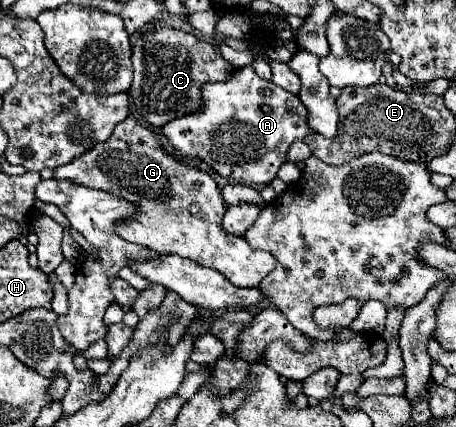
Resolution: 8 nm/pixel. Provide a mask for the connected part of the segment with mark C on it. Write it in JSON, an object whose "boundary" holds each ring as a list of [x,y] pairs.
{"boundary":[[[157,26],[137,38],[137,44],[133,46],[133,72],[133,84],[129,88],[129,96],[133,98],[131,112],[141,122],[163,126],[179,116],[197,112],[199,104],[203,104],[201,86],[227,80],[233,66],[213,44],[169,26]]]}

